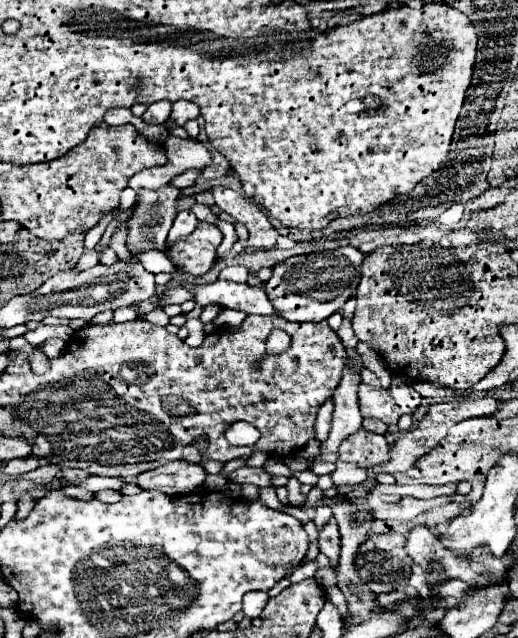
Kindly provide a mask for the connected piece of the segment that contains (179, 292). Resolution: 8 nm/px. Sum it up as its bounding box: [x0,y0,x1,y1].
[158,287,192,309]

